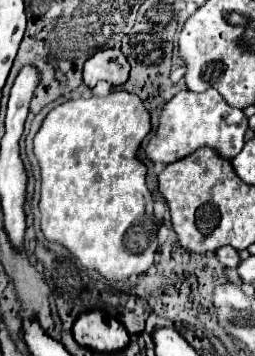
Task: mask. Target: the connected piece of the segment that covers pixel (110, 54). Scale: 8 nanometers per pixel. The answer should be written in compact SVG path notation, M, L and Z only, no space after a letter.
M106 49L98 51L84 63L82 79L88 87L94 87L96 83L110 79L110 83L116 87L128 79L128 71L130 63L126 61L126 57L118 49Z

